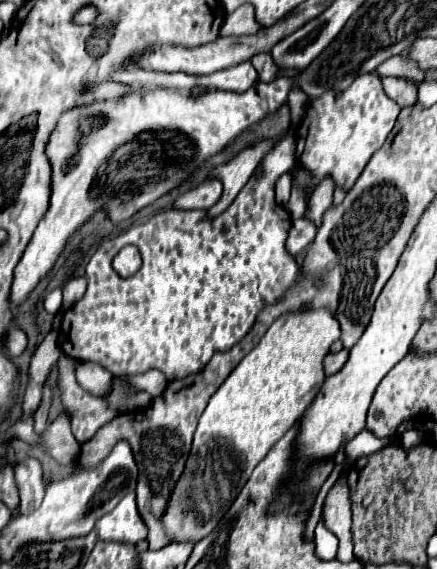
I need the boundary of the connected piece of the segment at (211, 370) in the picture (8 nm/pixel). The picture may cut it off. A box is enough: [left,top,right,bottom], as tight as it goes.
[91,307,281,551]

